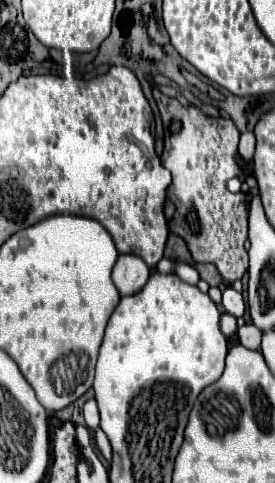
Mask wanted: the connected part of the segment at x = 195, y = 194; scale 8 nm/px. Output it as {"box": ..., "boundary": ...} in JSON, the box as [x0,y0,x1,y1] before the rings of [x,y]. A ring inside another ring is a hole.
{"box":[153,89,253,281],"boundary":[[[153,89],[153,97],[155,97],[157,107],[163,115],[179,121],[179,127],[165,137],[165,149],[163,149],[163,155],[161,155],[165,169],[169,169],[171,175],[173,175],[173,183],[167,189],[167,197],[177,207],[175,215],[171,219],[171,231],[181,235],[187,241],[187,247],[189,247],[195,263],[213,263],[217,267],[217,271],[221,273],[221,277],[227,279],[227,281],[229,279],[241,279],[247,271],[247,251],[245,251],[243,245],[247,241],[247,213],[249,213],[249,203],[251,203],[253,195],[249,191],[231,193],[227,189],[227,181],[231,177],[241,175],[241,167],[237,165],[237,159],[235,159],[237,157],[239,131],[237,131],[237,127],[233,125],[231,119],[227,119],[227,117],[211,119],[191,105],[183,107],[177,99],[167,97],[167,95],[159,93],[157,89]]]}

